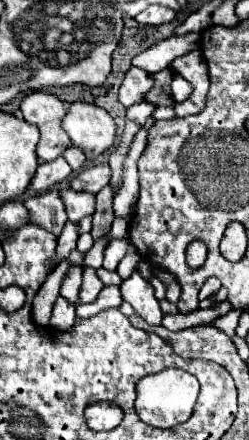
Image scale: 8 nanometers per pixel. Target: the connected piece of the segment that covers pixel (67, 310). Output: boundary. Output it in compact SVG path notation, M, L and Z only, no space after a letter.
M58 297L54 303L52 316L50 317L50 327L54 329L70 329L76 321L76 315L74 315L74 305L68 303L64 297Z

